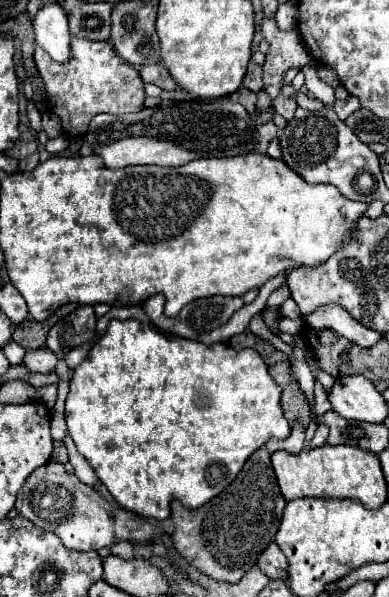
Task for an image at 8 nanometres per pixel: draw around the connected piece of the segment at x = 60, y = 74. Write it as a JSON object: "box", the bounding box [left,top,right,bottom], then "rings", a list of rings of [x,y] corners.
{"box":[34,37,144,137],"rings":[[[72,37],[70,41],[72,59],[66,65],[58,65],[52,57],[36,47],[34,61],[38,73],[44,81],[48,107],[54,115],[60,117],[62,127],[68,135],[76,137],[88,129],[88,123],[98,113],[138,113],[144,109],[144,81],[138,75],[138,69],[126,61],[122,61],[112,45],[106,41],[86,41],[80,37]]]}

